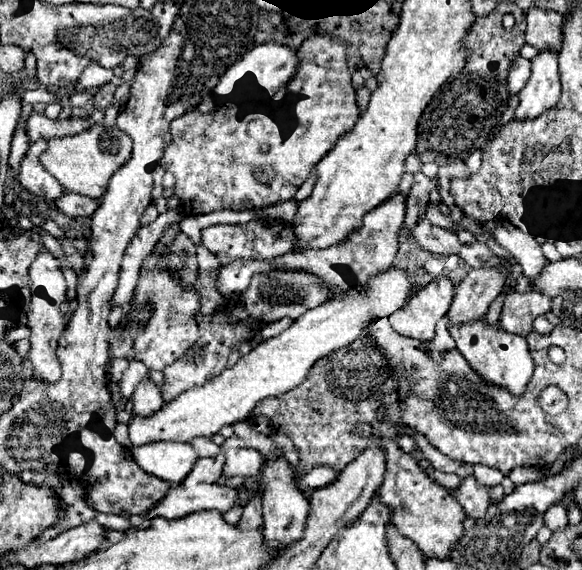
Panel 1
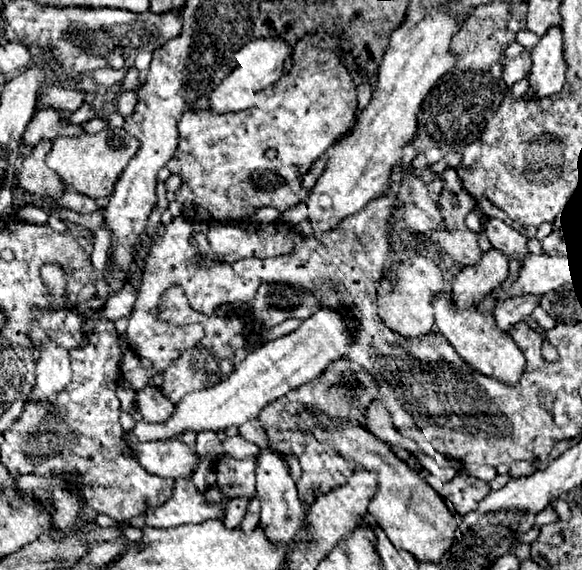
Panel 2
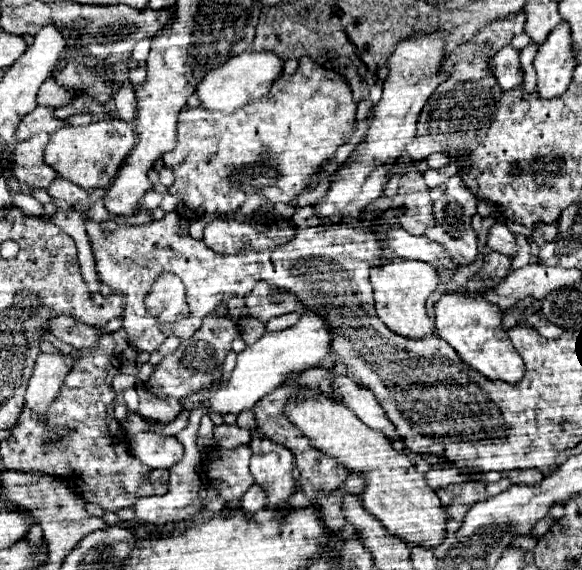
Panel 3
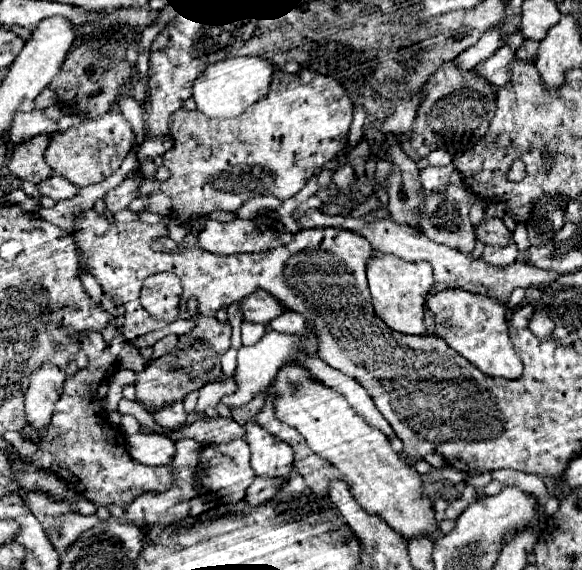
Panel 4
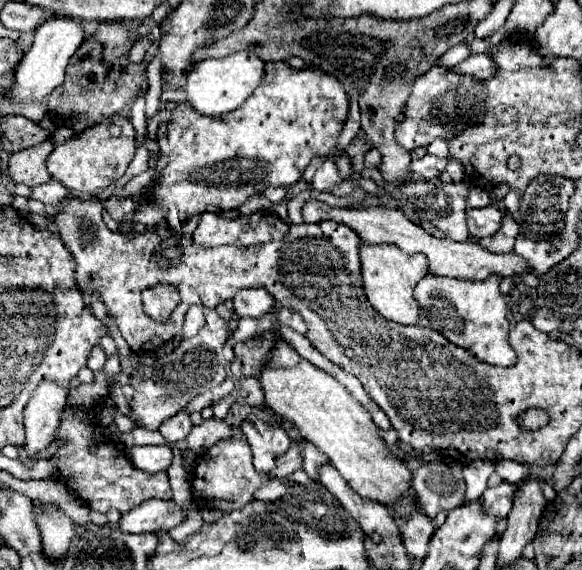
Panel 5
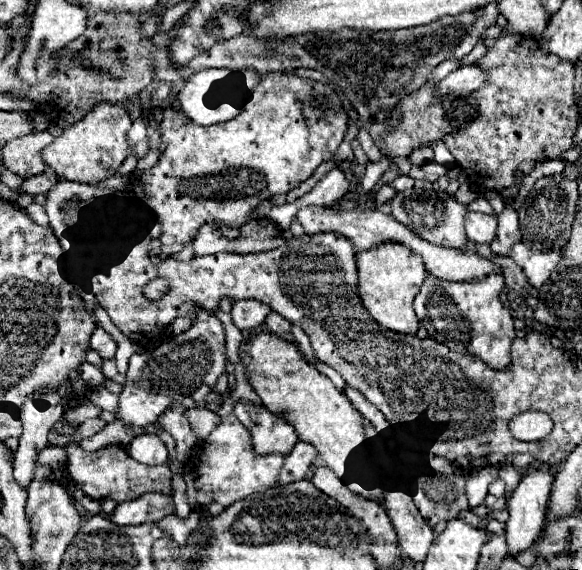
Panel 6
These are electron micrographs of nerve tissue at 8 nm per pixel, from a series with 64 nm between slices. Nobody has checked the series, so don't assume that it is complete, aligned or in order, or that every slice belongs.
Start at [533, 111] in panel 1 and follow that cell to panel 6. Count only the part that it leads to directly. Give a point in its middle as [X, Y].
[567, 36]

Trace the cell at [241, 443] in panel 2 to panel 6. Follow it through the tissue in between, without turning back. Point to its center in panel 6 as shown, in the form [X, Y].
[203, 422]

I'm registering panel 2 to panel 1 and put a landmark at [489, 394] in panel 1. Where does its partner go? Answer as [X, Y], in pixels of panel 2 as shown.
[481, 392]

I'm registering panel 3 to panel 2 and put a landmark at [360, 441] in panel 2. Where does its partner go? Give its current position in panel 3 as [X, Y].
[357, 434]

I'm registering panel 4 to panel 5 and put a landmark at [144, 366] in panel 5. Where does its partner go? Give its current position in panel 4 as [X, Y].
[142, 358]

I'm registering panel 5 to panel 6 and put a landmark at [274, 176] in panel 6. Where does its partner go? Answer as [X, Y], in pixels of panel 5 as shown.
[272, 168]

